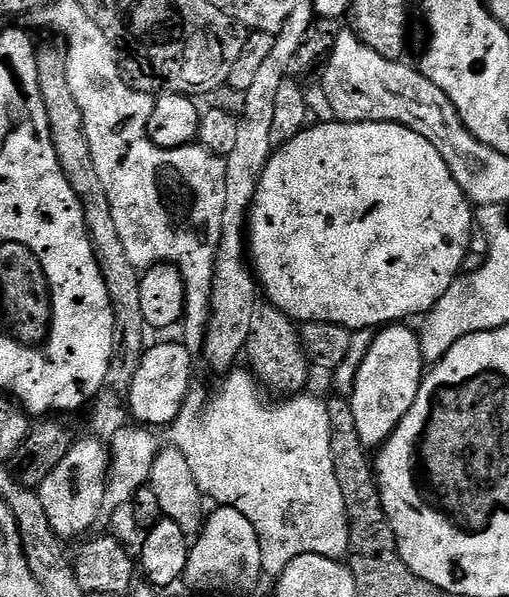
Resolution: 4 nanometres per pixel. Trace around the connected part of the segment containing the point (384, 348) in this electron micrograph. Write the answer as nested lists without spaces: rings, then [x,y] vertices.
[[[396,323],[376,334],[351,388],[351,410],[357,420],[358,435],[365,445],[377,447],[389,441],[400,422],[412,414],[411,409],[420,391],[423,391],[425,368],[413,348],[417,337],[407,327],[406,324]]]

